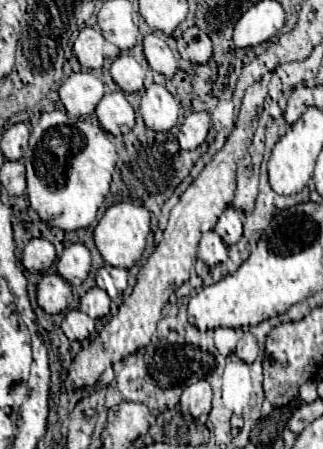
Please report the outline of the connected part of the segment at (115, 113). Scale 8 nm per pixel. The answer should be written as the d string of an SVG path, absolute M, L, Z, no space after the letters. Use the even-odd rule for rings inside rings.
M108 91L100 99L96 117L100 121L100 127L112 135L128 133L128 129L134 125L134 109L122 91Z

